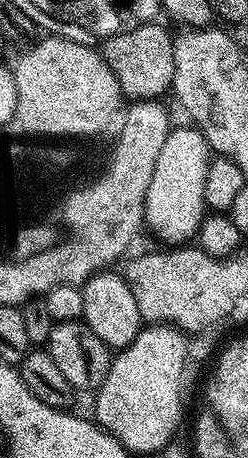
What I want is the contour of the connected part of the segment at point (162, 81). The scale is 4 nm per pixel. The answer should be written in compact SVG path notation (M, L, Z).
M140 22L134 29L125 29L109 37L102 46L102 53L109 65L112 66L117 80L121 84L123 95L131 101L159 99L173 87L175 76L174 39L158 22Z

